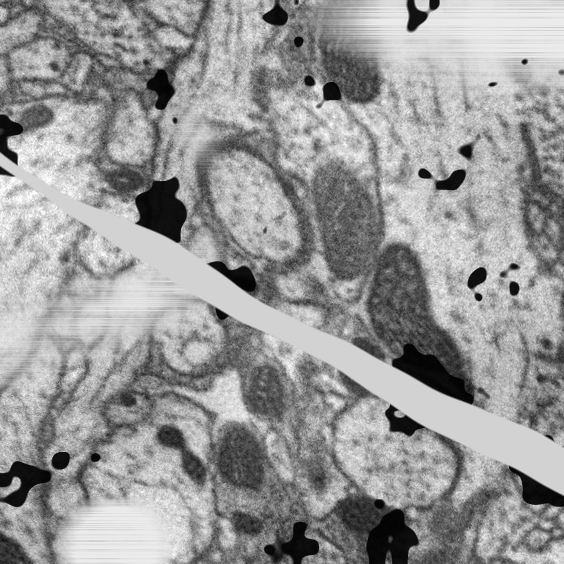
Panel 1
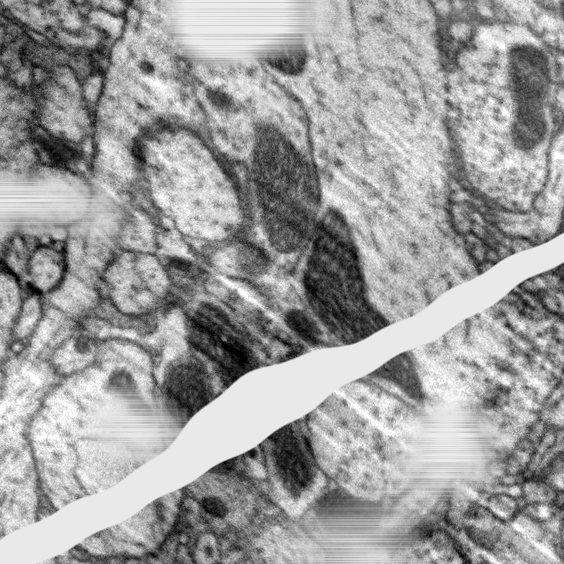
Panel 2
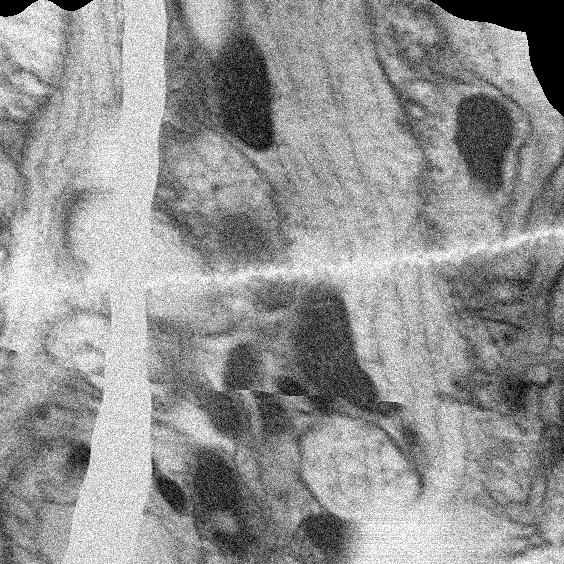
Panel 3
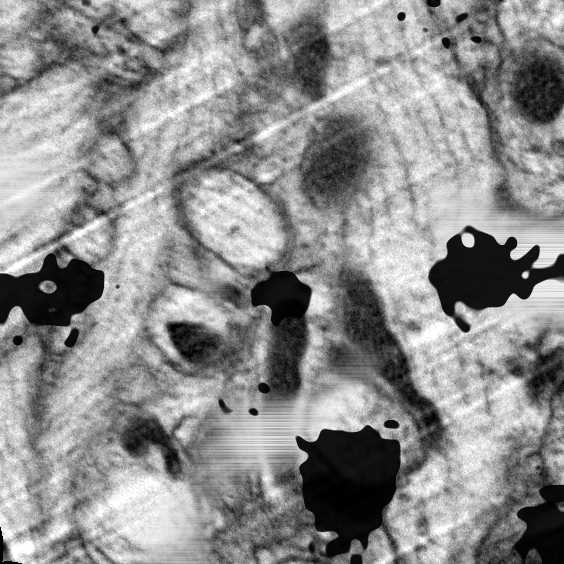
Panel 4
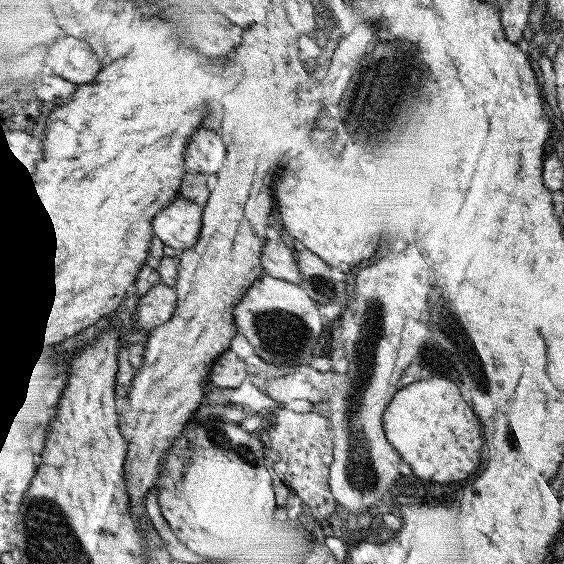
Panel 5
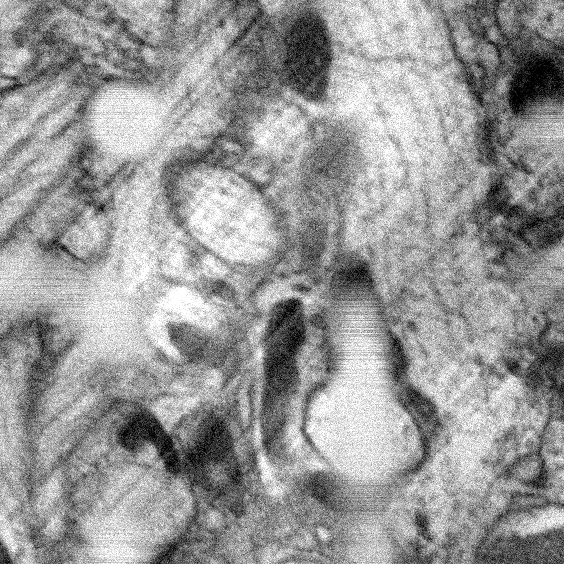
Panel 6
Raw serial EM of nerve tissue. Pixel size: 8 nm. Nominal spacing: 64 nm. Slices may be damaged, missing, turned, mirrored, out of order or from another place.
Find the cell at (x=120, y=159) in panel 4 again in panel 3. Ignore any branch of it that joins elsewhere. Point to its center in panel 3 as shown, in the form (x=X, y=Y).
(x=2, y=188)

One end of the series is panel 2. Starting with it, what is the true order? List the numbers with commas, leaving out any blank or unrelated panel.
2, 1, 3, 6, 4, 5

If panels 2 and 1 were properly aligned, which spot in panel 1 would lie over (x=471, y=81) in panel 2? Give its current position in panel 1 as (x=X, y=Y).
(x=536, y=86)

